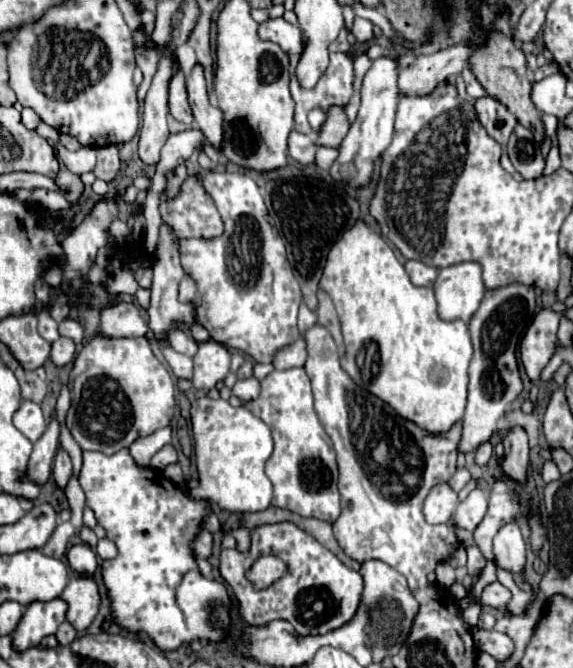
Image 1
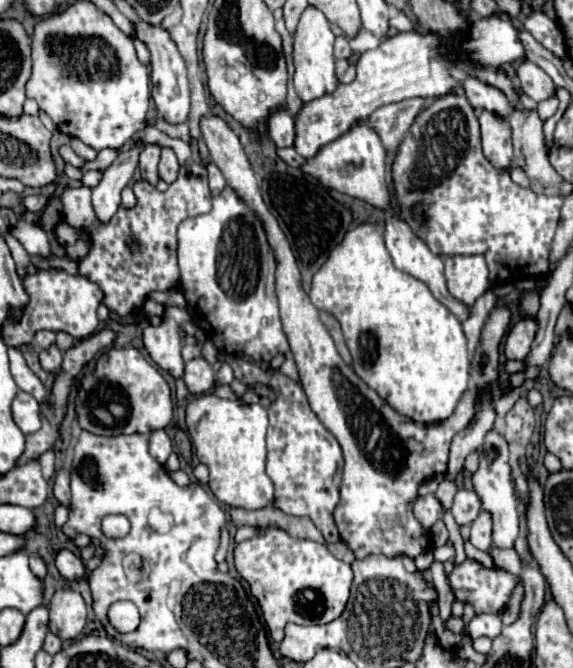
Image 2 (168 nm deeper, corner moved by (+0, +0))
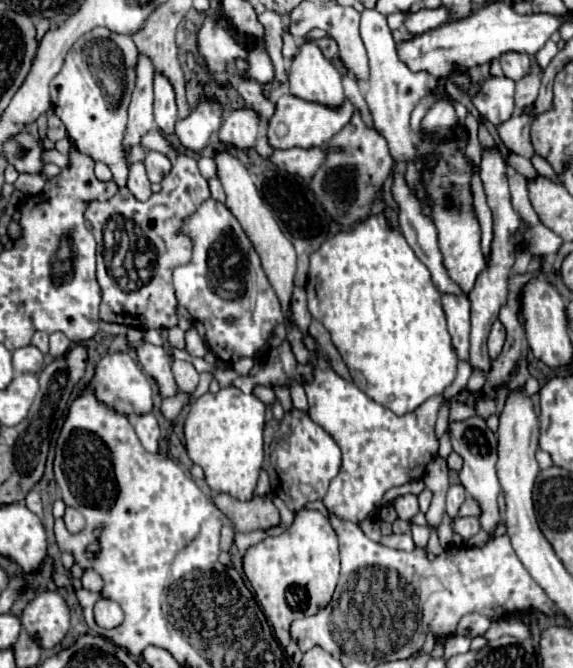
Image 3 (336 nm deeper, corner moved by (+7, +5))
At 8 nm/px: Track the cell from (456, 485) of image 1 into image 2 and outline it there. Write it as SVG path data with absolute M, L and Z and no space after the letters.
M444 479L436 491L436 497L442 501L444 509L450 509L452 507L452 501L454 501L454 495L458 491L458 483L456 481L450 481L450 479Z

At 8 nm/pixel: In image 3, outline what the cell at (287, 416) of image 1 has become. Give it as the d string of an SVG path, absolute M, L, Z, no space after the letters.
M287 412L281 422L271 420L265 426L265 460L263 468L271 478L271 488L287 504L299 512L307 502L321 500L327 494L329 482L341 468L341 450L335 440L317 426L305 412Z

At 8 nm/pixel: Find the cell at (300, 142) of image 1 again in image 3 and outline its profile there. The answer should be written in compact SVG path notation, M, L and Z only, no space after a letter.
M239 78L237 82L237 92L245 98L245 102L255 108L261 116L261 120L269 120L275 112L275 104L271 100L267 100L263 96L263 88L261 84L257 84L257 80L249 80L249 78Z

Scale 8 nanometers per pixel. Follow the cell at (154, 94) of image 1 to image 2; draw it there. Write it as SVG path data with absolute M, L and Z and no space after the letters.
M146 143L140 153L140 173L142 179L146 179L152 185L158 183L158 169L156 169L158 159L160 159L160 147Z

